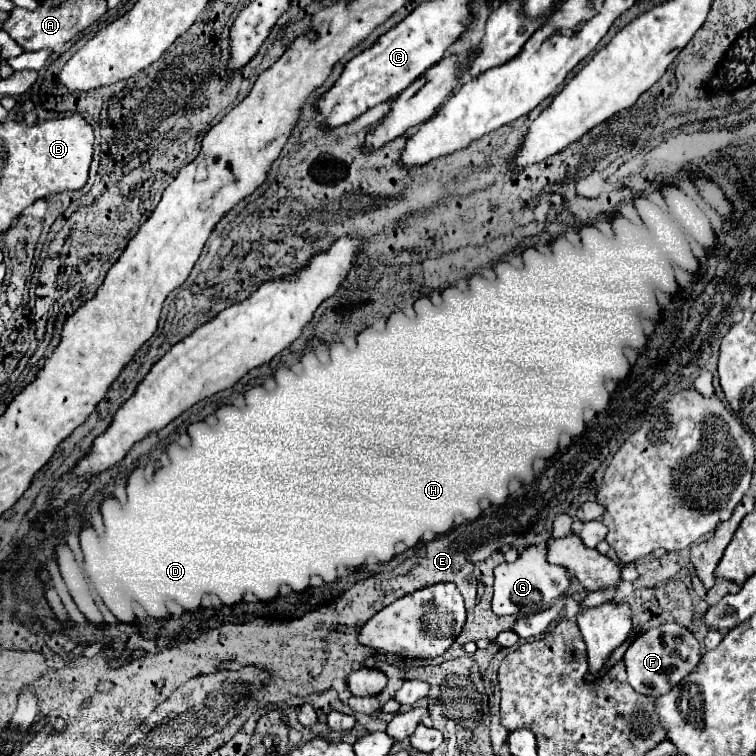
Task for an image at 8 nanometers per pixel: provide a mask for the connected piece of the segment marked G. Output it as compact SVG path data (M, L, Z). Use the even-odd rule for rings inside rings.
M530 546L526 548L514 564L500 564L494 568L494 598L492 598L492 610L498 616L516 614L516 616L530 616L540 610L546 610L550 602L564 596L564 592L570 586L570 574L564 566L548 564L546 560L546 548Z

